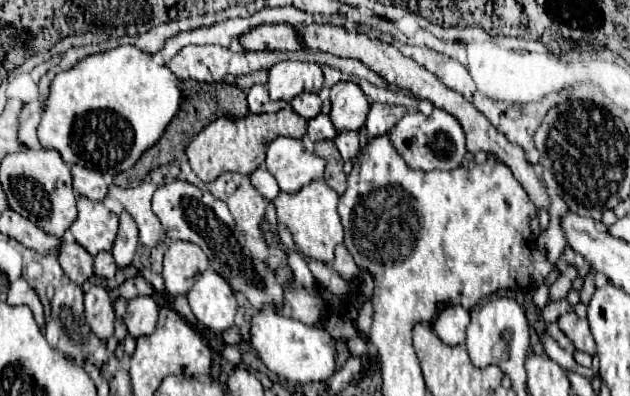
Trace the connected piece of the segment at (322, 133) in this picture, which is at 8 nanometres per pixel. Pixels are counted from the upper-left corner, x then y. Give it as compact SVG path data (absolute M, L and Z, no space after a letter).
M319 114L317 118L311 118L311 120L309 120L307 136L311 138L311 142L321 142L321 140L325 140L325 138L335 138L335 136L337 136L337 130L335 130L335 126L331 124L329 116Z

